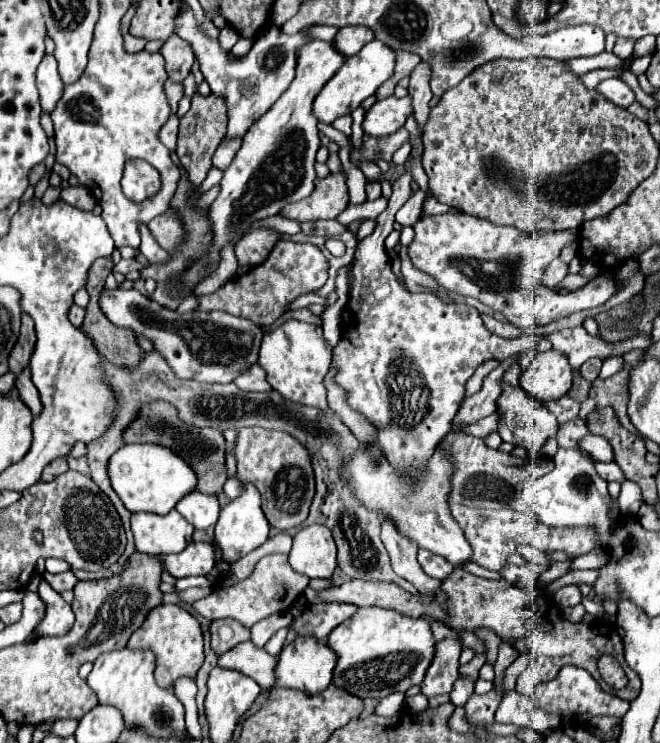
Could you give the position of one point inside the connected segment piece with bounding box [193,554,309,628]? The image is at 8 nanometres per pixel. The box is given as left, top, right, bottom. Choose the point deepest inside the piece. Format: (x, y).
(274, 586)

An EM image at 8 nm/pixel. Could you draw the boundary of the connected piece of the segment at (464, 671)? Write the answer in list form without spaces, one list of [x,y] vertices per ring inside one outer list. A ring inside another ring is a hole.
[[[475,654],[475,658],[469,664],[461,666],[459,672],[461,672],[461,676],[465,676],[465,678],[469,678],[469,680],[475,682],[479,678],[479,670],[481,670],[483,664],[485,664],[485,654]]]

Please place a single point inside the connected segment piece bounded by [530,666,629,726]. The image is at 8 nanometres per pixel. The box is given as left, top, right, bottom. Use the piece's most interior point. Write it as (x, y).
(574, 694)

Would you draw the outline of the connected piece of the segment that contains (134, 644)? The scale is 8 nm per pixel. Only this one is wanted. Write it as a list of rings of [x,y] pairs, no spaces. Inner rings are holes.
[[[159,604],[147,614],[147,620],[141,624],[141,632],[133,632],[129,638],[129,648],[151,648],[157,656],[155,680],[159,686],[173,686],[179,676],[195,676],[203,664],[203,638],[199,622],[179,604]]]

